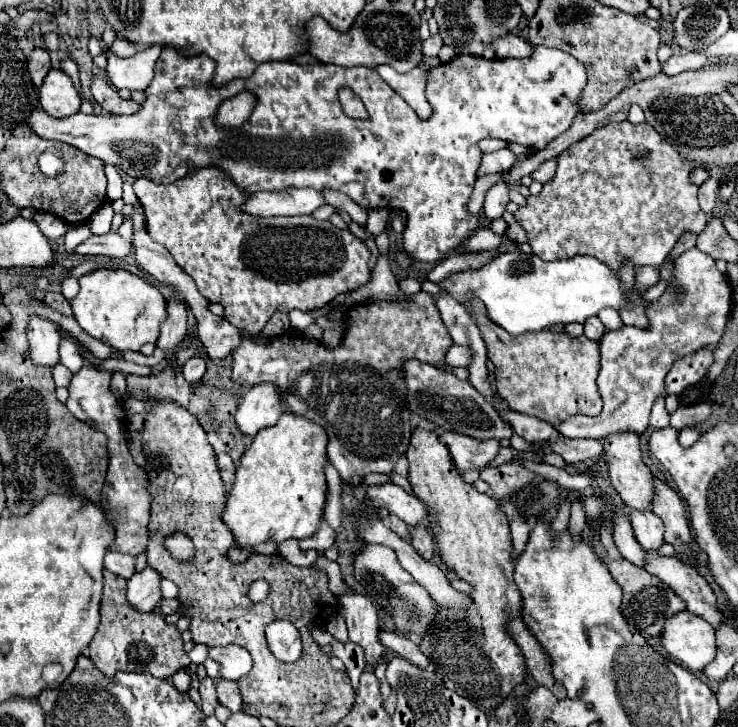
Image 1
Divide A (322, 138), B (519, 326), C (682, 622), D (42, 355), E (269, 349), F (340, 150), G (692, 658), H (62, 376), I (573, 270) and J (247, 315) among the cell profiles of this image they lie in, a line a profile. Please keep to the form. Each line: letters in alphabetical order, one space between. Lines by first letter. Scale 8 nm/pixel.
A F
B I
C G
D
E
H
J

